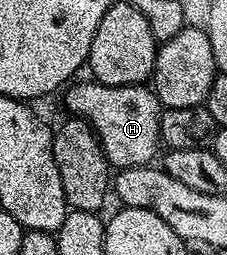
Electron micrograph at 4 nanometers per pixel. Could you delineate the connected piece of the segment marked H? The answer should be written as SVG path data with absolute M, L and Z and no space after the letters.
M96 82L88 83L74 83L64 93L65 104L73 111L70 113L74 117L85 120L97 131L110 165L117 170L152 165L156 161L153 159L157 156L157 148L162 147L159 122L163 109L157 100L156 91L145 84L107 86Z

